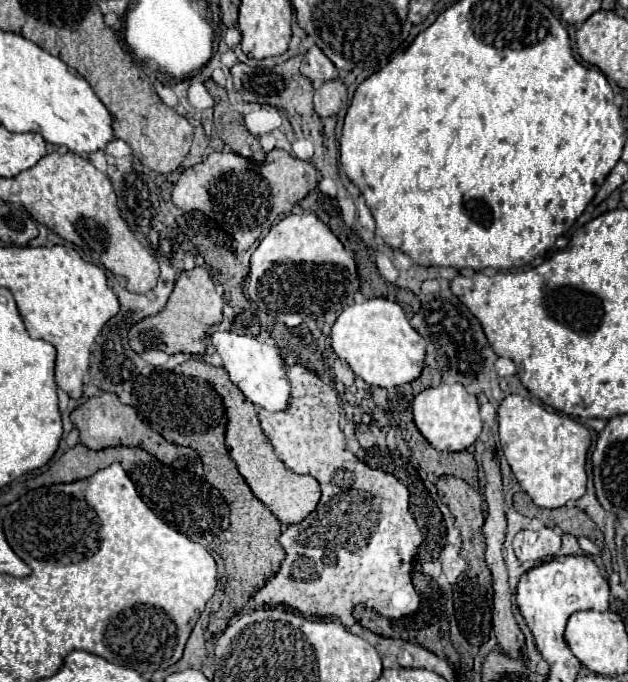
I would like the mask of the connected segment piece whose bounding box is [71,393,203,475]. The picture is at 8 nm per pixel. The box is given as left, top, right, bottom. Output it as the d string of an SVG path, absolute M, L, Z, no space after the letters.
M103 393L99 397L91 397L87 399L81 407L77 407L73 413L71 413L71 421L73 425L79 429L79 437L81 437L81 443L89 449L105 449L105 447L115 447L115 445L125 445L125 447L141 447L145 449L147 453L155 455L161 463L165 465L173 465L177 469L185 469L185 471L191 471L195 475L203 475L203 467L201 467L201 459L199 455L191 449L191 447L181 447L181 445L175 445L175 443L169 443L165 441L159 433L155 433L153 429L149 429L135 413L135 409L131 405L123 405L119 403L117 395L113 393Z

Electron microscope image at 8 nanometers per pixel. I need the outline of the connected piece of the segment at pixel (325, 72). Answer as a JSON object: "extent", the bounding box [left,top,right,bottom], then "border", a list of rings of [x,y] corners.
{"extent":[301,47,337,81],"border":[[[311,47],[301,63],[301,73],[311,81],[331,81],[337,77],[337,67],[325,57],[319,47]]]}

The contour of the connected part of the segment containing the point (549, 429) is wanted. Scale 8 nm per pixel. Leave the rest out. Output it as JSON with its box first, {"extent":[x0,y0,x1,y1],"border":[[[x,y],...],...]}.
{"extent":[497,395,591,507],"border":[[[507,395],[497,413],[505,459],[521,489],[527,491],[537,507],[563,507],[569,499],[579,499],[585,493],[585,461],[591,445],[591,433],[583,423],[577,423],[557,411],[547,411],[543,405],[521,395]]]}

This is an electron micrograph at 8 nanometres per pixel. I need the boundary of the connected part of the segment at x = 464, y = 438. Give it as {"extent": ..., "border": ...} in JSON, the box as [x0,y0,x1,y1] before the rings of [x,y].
{"extent":[413,385,481,451],"border":[[[437,385],[421,391],[413,399],[413,421],[421,435],[437,449],[437,451],[465,451],[475,443],[481,433],[481,417],[477,397],[467,393],[463,385]]]}

